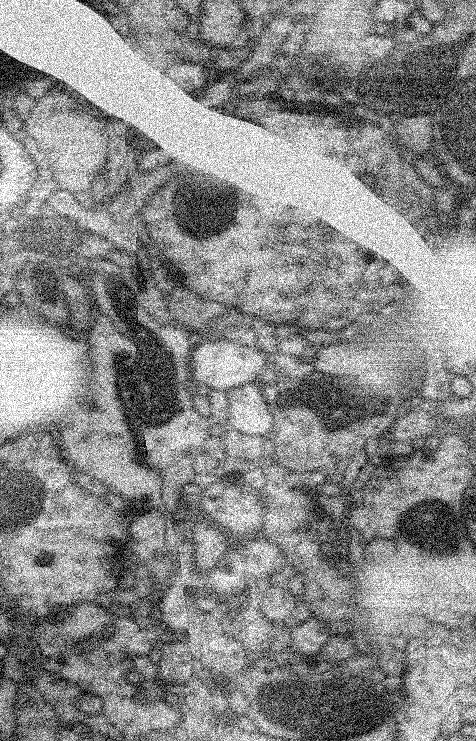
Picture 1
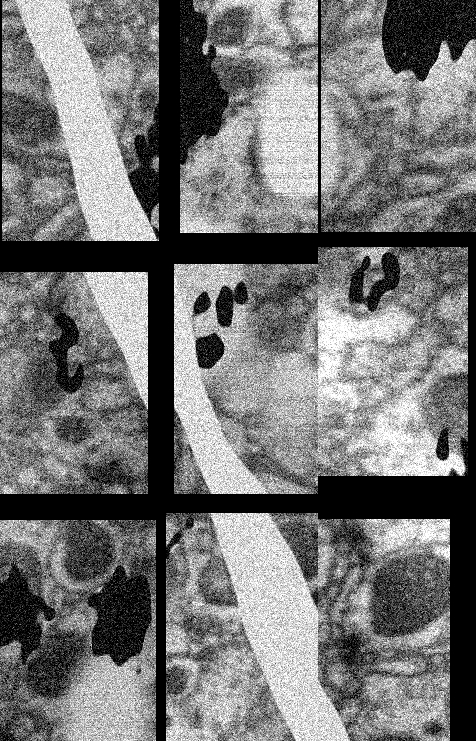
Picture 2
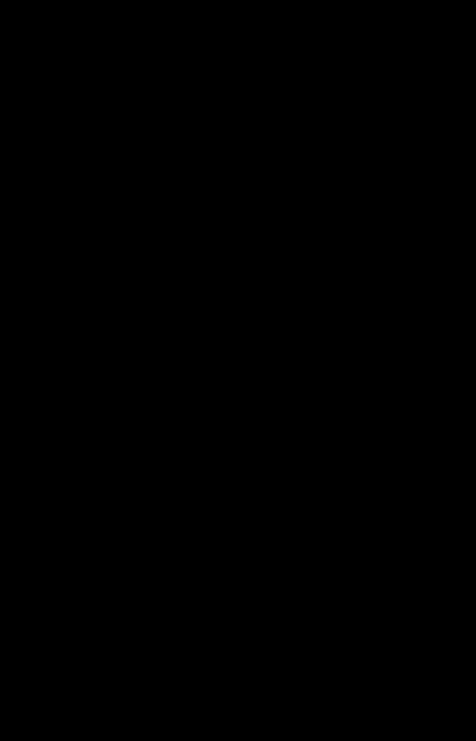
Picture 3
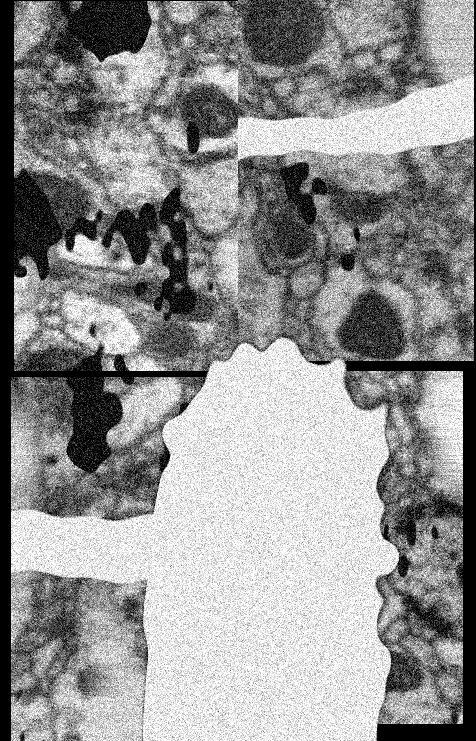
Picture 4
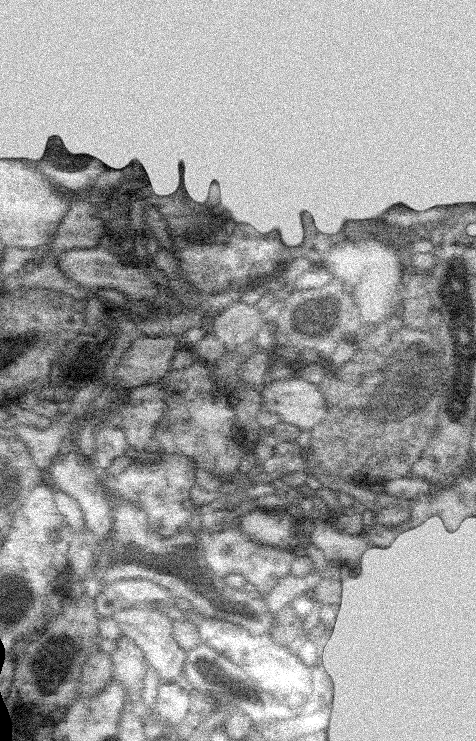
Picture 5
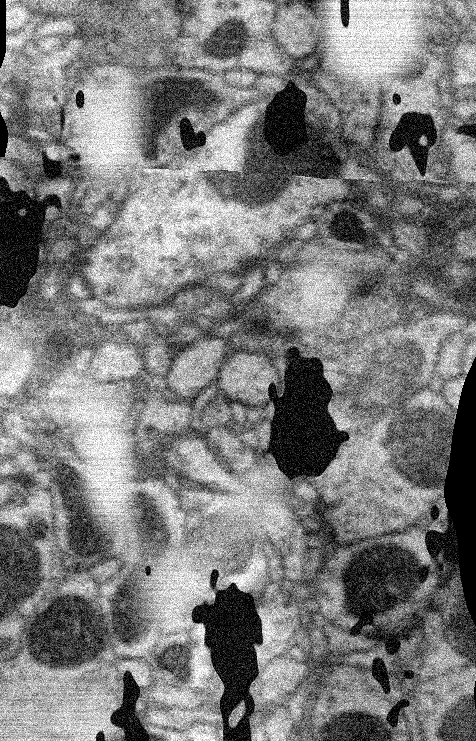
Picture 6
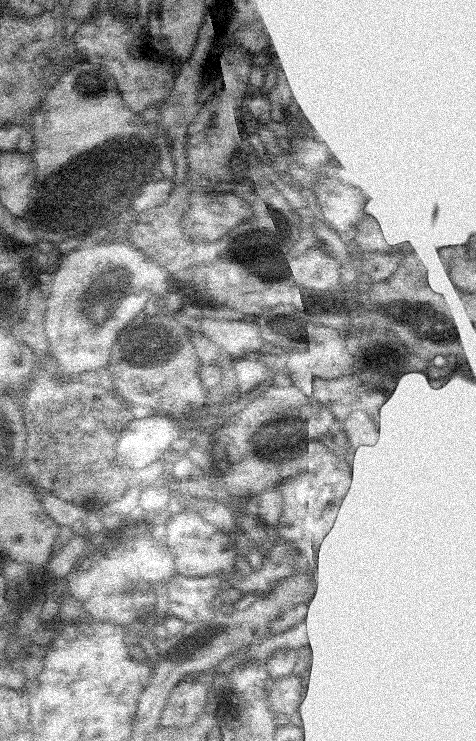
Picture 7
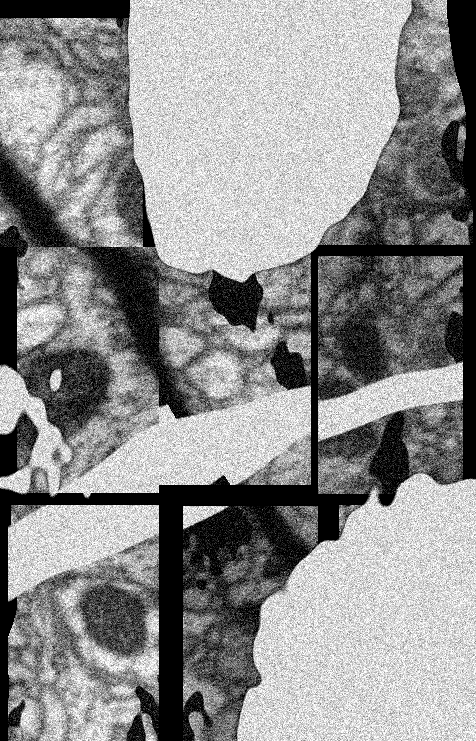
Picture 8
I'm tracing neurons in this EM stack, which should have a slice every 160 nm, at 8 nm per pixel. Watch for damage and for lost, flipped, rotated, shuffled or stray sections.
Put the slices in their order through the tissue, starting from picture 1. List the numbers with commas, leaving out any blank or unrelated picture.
1, 8, 2, 6, 5, 7, 4

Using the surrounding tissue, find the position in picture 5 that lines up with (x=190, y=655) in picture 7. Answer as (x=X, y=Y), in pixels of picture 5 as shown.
(x=277, y=634)

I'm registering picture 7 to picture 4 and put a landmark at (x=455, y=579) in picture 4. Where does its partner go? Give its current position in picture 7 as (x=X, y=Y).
(x=222, y=252)

